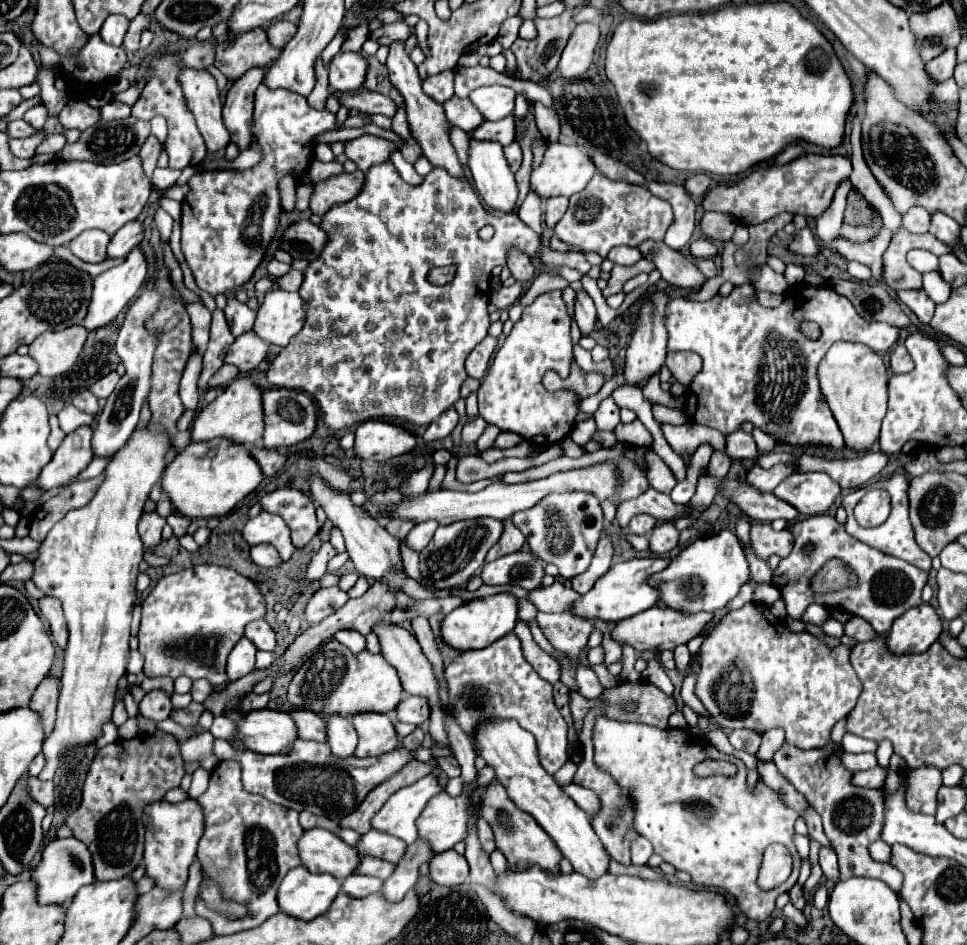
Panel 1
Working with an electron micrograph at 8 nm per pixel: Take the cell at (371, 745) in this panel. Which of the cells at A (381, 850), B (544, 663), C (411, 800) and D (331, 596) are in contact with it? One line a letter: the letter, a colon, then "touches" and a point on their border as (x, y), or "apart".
A: apart
B: apart
C: apart
D: apart

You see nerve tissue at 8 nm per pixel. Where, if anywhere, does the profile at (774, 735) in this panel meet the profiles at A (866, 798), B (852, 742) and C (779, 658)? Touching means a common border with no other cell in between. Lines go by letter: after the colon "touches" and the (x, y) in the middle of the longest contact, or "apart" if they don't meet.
A: touches (776, 752)
B: apart
C: touches (777, 728)

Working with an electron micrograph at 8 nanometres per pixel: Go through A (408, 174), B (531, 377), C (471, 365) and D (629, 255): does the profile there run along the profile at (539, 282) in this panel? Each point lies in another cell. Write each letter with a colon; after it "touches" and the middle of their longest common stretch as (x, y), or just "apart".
A: apart
B: touches (542, 294)
C: apart
D: apart

